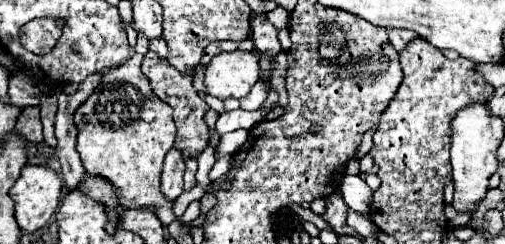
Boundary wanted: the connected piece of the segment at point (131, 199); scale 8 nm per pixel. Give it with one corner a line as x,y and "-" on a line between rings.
135,53
125,63
101,75
99,87
73,115
73,123
79,131
75,147
87,175
109,181
123,209
155,209
159,221
169,225
177,217
171,209
173,203
163,201
159,181
163,159
175,141
175,123
171,107
155,97
147,77
143,77
141,61
143,55

